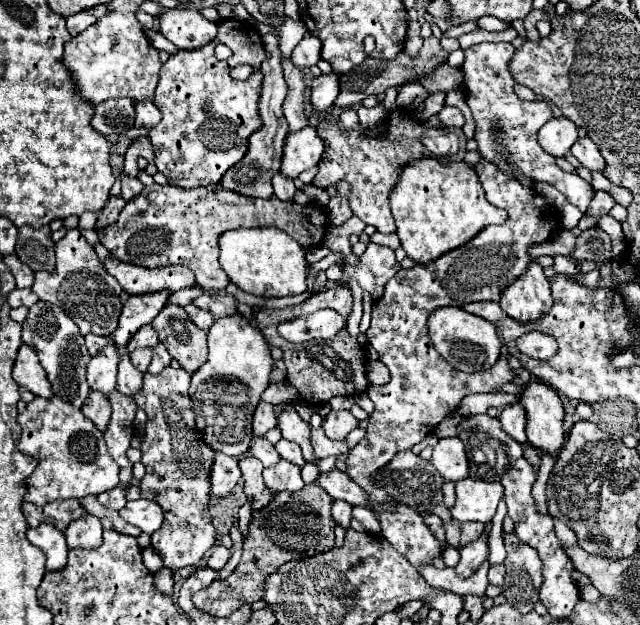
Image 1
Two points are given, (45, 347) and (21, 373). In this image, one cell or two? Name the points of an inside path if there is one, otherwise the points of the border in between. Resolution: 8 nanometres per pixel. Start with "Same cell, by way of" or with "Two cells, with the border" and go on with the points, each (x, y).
Two cells, with the border (23, 344), (31, 347), (40, 358), (40, 363), (46, 370), (55, 396)

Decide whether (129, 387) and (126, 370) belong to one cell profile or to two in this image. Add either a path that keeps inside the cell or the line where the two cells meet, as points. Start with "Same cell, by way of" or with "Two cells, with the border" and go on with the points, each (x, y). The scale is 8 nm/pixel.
Same cell, by way of (131, 379)

